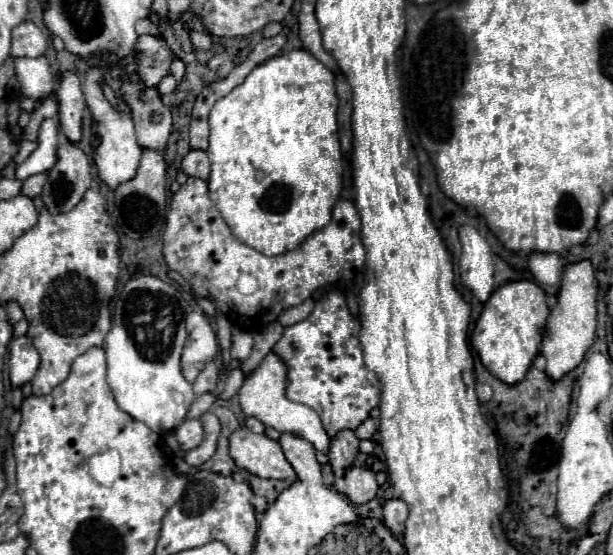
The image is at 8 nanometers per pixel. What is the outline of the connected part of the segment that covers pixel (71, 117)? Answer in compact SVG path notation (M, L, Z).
M65 70L59 74L59 88L53 92L57 100L57 120L59 120L59 132L73 144L77 144L83 138L83 114L89 110L81 80L73 70Z

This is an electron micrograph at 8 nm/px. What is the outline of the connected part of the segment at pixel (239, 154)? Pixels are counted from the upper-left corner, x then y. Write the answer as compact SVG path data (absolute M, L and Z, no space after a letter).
M293 50L289 54L279 54L273 56L269 60L265 60L263 64L255 66L245 82L241 86L237 86L235 90L231 90L227 96L223 96L221 100L217 100L217 104L213 106L211 114L209 114L209 126L211 126L211 134L209 134L209 148L207 148L207 156L211 160L211 176L209 176L209 198L215 202L217 210L221 212L223 220L227 222L227 226L231 228L233 236L263 252L265 256L277 256L283 252L289 252L291 248L297 248L309 234L313 234L315 230L327 226L331 222L331 210L335 200L340 197L342 189L343 175L343 154L339 141L337 110L339 107L339 99L335 94L335 84L333 84L335 76L331 70L327 70L317 58L313 58L311 52L307 50Z

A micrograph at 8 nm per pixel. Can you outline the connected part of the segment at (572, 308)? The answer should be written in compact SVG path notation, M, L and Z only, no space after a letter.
M581 260L575 264L567 264L563 268L561 288L557 294L557 304L553 306L547 328L541 342L541 354L547 360L547 376L553 380L559 380L563 374L573 370L585 356L587 348L593 344L595 326L597 326L597 286L595 286L595 274L589 260Z

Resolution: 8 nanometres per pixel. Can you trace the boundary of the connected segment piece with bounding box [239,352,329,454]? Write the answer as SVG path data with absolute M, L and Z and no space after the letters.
M269 352L261 360L261 364L245 378L245 382L239 390L239 402L241 402L243 412L247 416L255 416L265 426L273 426L277 432L291 432L295 436L301 436L301 438L309 440L315 446L315 450L321 450L327 454L329 452L329 436L319 420L319 414L305 404L295 404L295 402L287 400L287 396L285 396L287 386L289 386L289 378L287 378L285 362L275 352Z

